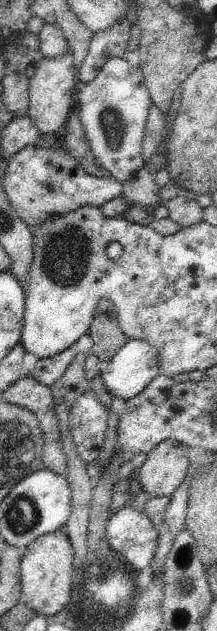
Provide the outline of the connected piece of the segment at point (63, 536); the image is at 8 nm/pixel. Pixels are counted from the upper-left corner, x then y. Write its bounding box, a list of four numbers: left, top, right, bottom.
[20,527,76,615]

